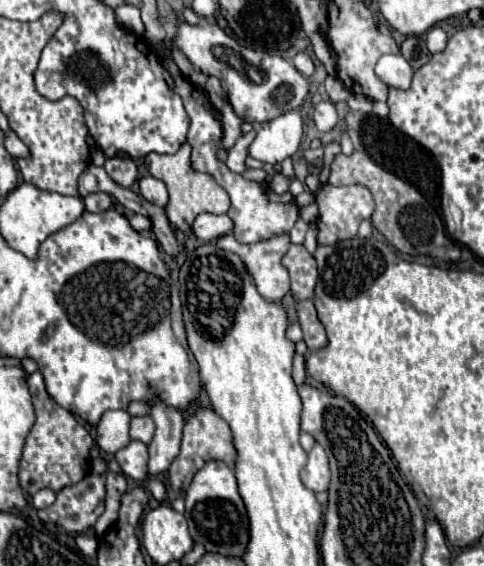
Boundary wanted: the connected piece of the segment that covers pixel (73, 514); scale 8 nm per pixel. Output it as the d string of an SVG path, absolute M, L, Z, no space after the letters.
M88 474L78 484L62 488L58 492L56 502L48 508L38 510L38 516L40 516L40 520L58 524L58 526L66 528L72 534L80 534L80 532L88 532L96 524L96 520L102 516L102 512L104 512L104 476Z

